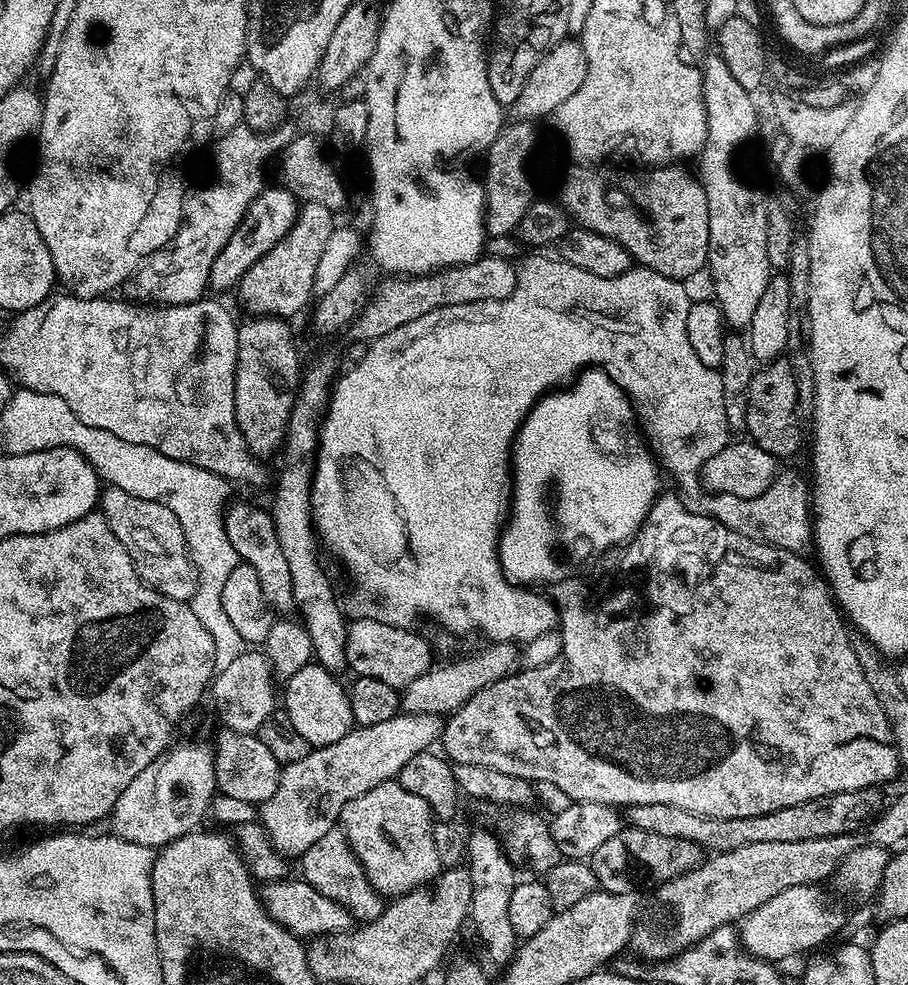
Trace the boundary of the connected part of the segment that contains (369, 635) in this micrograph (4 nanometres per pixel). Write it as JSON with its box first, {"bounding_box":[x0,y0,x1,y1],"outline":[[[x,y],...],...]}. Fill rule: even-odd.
{"bounding_box":[346,618,434,690],"outline":[[[367,618],[351,621],[346,634],[348,668],[354,670],[357,677],[378,678],[397,690],[410,686],[414,678],[422,678],[422,674],[426,674],[434,664],[431,646],[410,629],[408,626]]]}

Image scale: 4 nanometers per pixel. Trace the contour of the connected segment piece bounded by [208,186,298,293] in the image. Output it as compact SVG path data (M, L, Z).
M266 186L262 189L258 198L254 198L254 202L250 202L242 222L236 227L234 234L230 234L230 238L226 242L226 246L222 246L218 258L214 258L214 266L210 268L210 278L208 279L209 289L213 293L224 292L227 288L235 289L239 285L240 279L246 274L246 270L250 270L250 266L254 266L254 262L258 262L258 258L262 258L267 252L274 250L274 246L278 246L278 242L292 229L297 211L298 201L294 194L279 186Z

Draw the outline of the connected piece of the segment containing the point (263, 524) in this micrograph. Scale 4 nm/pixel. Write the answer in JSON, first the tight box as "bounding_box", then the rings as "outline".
{"bounding_box":[224,504,296,614],"outline":[[[256,504],[227,505],[224,513],[226,536],[230,538],[230,546],[238,550],[241,561],[254,566],[258,574],[258,582],[262,586],[262,598],[266,598],[269,608],[276,614],[288,614],[296,607],[294,602],[294,586],[290,579],[290,562],[282,555],[282,545],[278,542],[278,530],[272,521],[271,511],[259,508]]]}

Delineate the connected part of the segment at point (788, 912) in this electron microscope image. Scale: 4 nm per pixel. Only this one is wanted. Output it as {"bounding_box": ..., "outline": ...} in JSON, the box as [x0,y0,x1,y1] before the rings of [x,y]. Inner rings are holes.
{"bounding_box":[738,886,846,962],"outline":[[[820,886],[782,890],[780,896],[770,898],[770,902],[758,906],[758,910],[744,917],[738,928],[741,944],[760,960],[781,962],[787,956],[808,952],[826,943],[836,931],[839,933],[843,929],[846,911],[835,895],[826,896],[824,890]]]}

